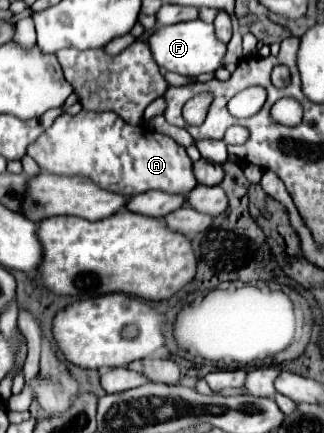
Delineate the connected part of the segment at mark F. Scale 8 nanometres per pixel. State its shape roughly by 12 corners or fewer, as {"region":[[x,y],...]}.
{"region":[[201,19],[157,27],[147,45],[165,71],[217,71],[227,49]]}

